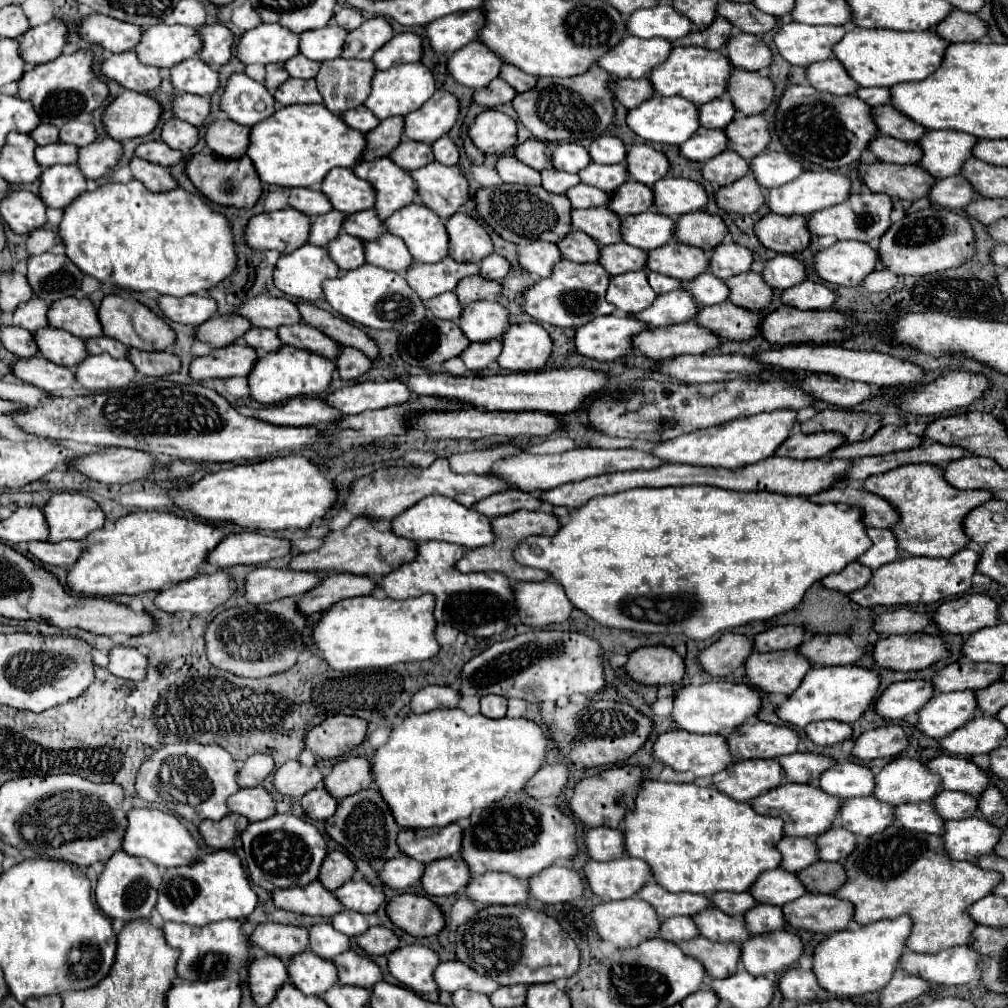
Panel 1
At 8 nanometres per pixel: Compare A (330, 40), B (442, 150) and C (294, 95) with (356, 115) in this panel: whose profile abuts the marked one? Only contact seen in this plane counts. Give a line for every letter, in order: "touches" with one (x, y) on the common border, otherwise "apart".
A: apart
B: apart
C: apart

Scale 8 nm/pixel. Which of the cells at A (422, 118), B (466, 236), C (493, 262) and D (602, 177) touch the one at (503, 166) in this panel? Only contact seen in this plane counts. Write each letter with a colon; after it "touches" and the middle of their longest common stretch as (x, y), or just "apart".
A: apart
B: apart
C: apart
D: apart

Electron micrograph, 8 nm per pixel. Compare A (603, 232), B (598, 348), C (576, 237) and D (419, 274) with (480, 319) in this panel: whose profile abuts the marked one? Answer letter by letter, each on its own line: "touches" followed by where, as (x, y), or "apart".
A: apart
B: apart
C: apart
D: apart

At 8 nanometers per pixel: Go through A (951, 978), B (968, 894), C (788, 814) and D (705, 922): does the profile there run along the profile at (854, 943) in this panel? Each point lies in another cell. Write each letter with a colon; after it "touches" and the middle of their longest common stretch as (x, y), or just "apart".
A: touches (899, 957)
B: touches (895, 918)
C: apart
D: apart

